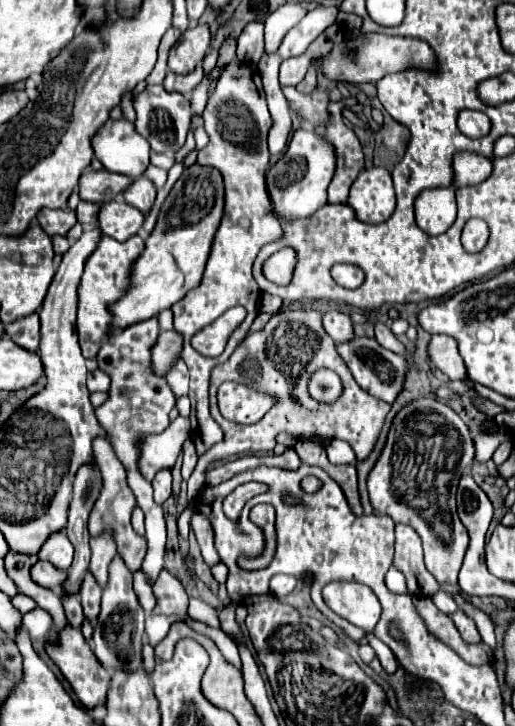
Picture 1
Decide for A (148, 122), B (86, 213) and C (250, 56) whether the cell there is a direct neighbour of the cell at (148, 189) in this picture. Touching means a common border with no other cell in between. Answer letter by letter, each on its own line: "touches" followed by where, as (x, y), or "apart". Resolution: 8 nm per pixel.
A: apart
B: apart
C: apart

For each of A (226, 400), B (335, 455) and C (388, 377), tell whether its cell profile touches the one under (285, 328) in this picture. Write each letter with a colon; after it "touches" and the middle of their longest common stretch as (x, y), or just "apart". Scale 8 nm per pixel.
A: touches (250, 389)
B: touches (348, 445)
C: touches (356, 380)

